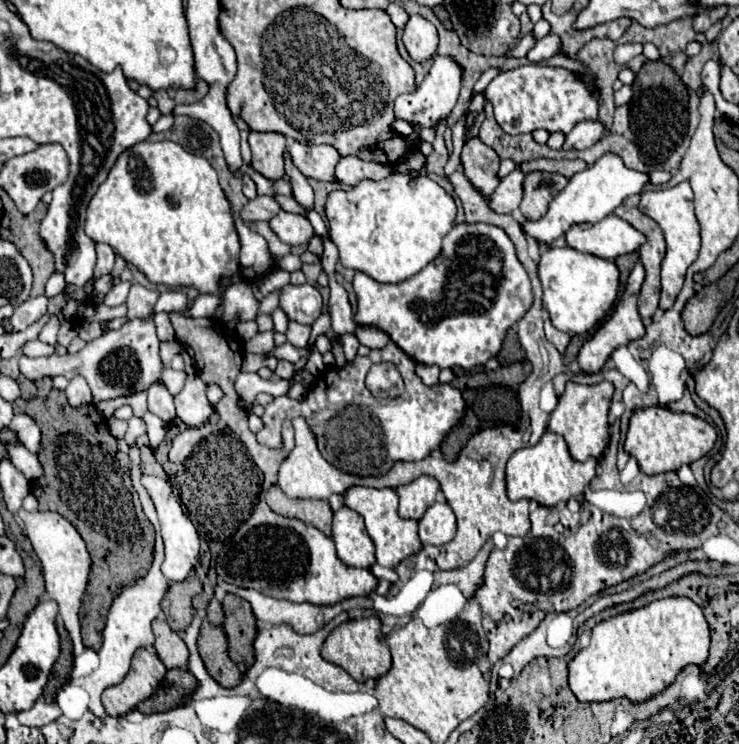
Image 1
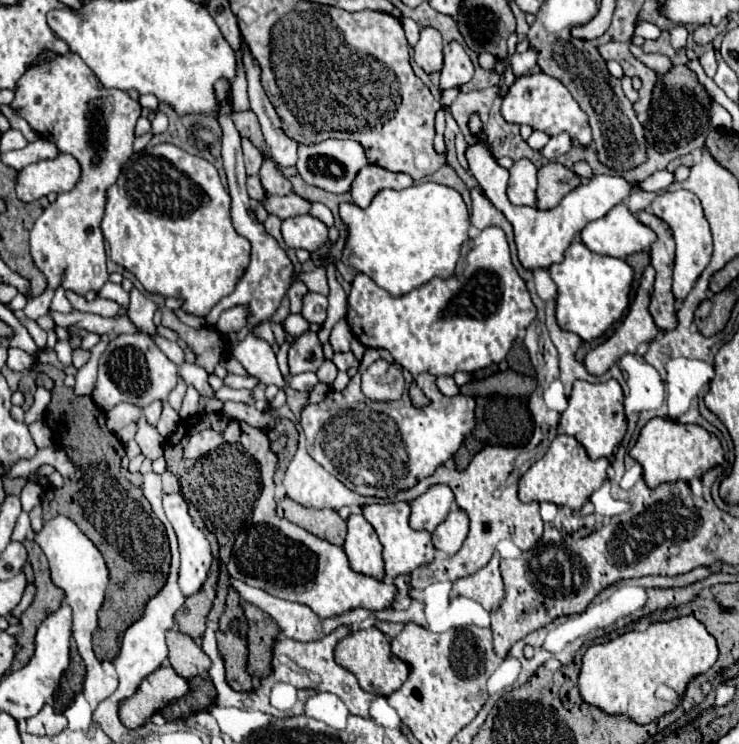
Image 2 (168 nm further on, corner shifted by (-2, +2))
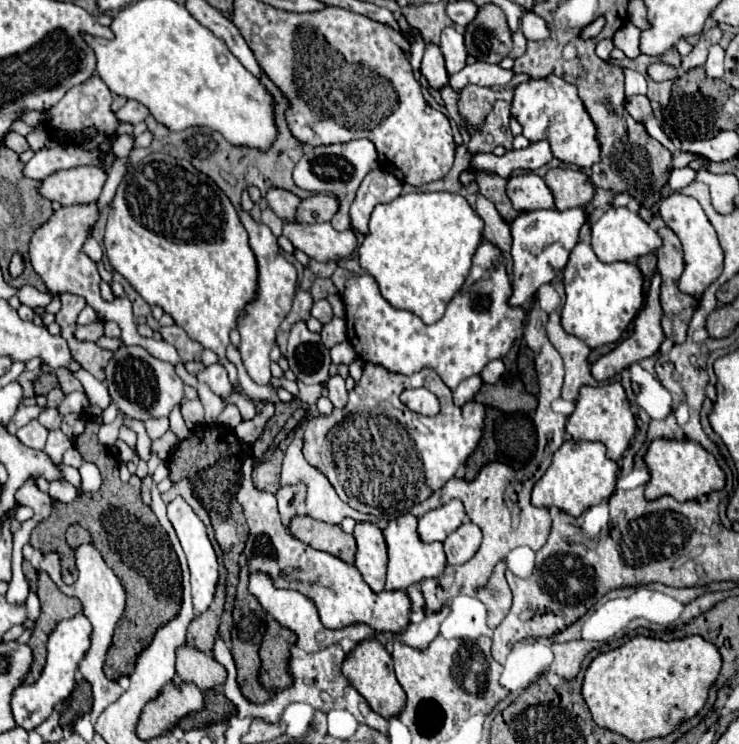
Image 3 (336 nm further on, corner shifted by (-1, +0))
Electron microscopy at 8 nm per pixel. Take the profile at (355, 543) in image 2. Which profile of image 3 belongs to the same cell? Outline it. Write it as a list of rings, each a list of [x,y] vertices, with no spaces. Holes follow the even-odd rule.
[[[358,522],[354,528],[354,538],[358,544],[354,566],[374,592],[384,590],[388,556],[382,530],[370,522]]]

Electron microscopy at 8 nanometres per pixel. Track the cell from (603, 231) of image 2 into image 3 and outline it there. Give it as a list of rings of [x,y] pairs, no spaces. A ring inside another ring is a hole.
[[[610,208],[598,222],[592,224],[592,250],[600,262],[636,262],[648,252],[656,252],[662,240],[636,212],[628,208]]]

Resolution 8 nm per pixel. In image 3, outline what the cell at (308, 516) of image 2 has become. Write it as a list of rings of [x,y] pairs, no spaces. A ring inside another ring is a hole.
[[[294,516],[288,524],[288,530],[302,542],[310,544],[316,550],[324,550],[342,558],[344,562],[354,562],[354,536],[346,534],[338,524],[326,524],[310,516]]]

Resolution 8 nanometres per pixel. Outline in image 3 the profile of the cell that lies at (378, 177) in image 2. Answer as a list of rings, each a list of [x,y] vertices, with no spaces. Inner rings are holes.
[[[378,168],[370,170],[356,192],[356,200],[350,206],[350,218],[352,218],[354,228],[366,234],[368,218],[374,206],[380,202],[394,200],[400,192],[402,192],[402,184],[394,174],[378,170]]]

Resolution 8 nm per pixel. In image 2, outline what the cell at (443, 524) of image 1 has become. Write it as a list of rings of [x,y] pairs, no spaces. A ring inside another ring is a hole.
[[[453,508],[443,524],[437,526],[433,532],[433,544],[437,550],[447,554],[457,554],[461,544],[465,542],[469,532],[469,518],[463,510]]]

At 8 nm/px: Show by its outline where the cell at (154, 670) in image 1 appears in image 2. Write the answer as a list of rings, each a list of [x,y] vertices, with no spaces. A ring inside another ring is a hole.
[[[171,666],[155,670],[137,690],[135,696],[121,704],[119,716],[127,728],[143,726],[155,712],[169,706],[173,700],[183,698],[189,692],[189,682],[181,678]]]

